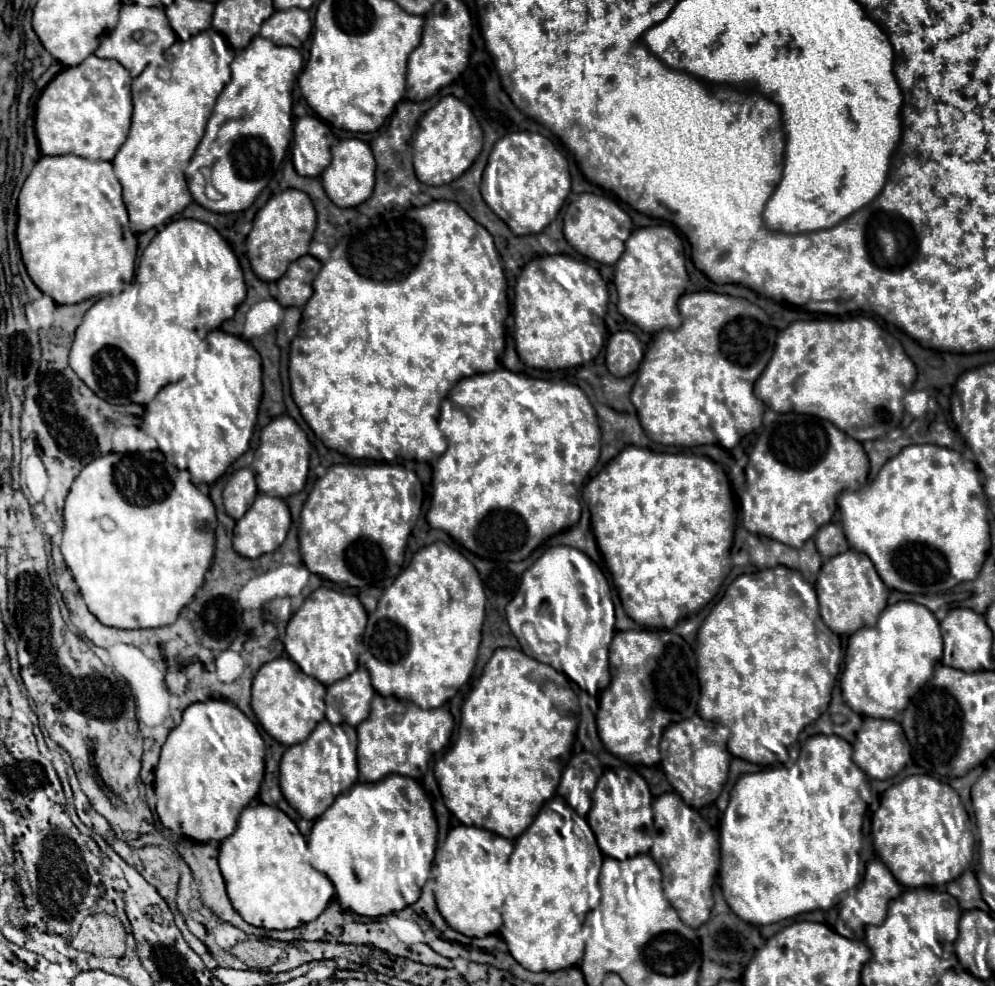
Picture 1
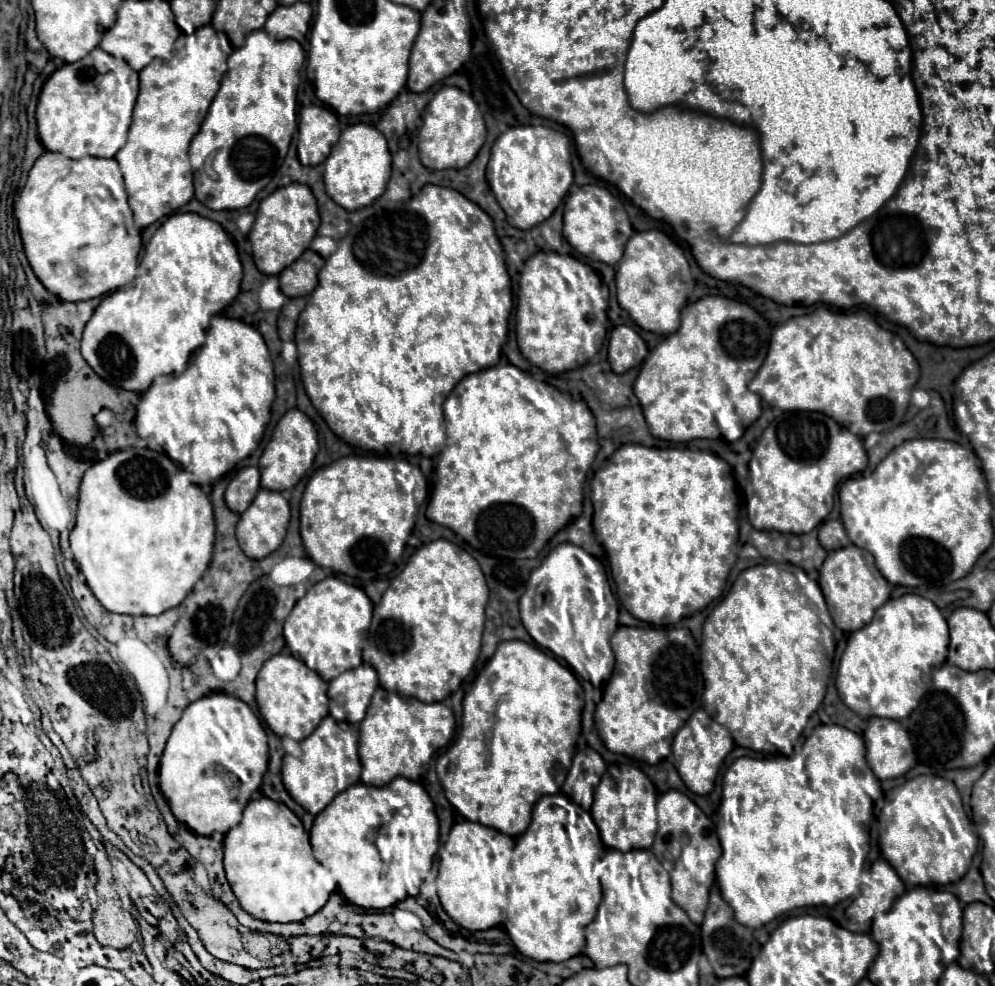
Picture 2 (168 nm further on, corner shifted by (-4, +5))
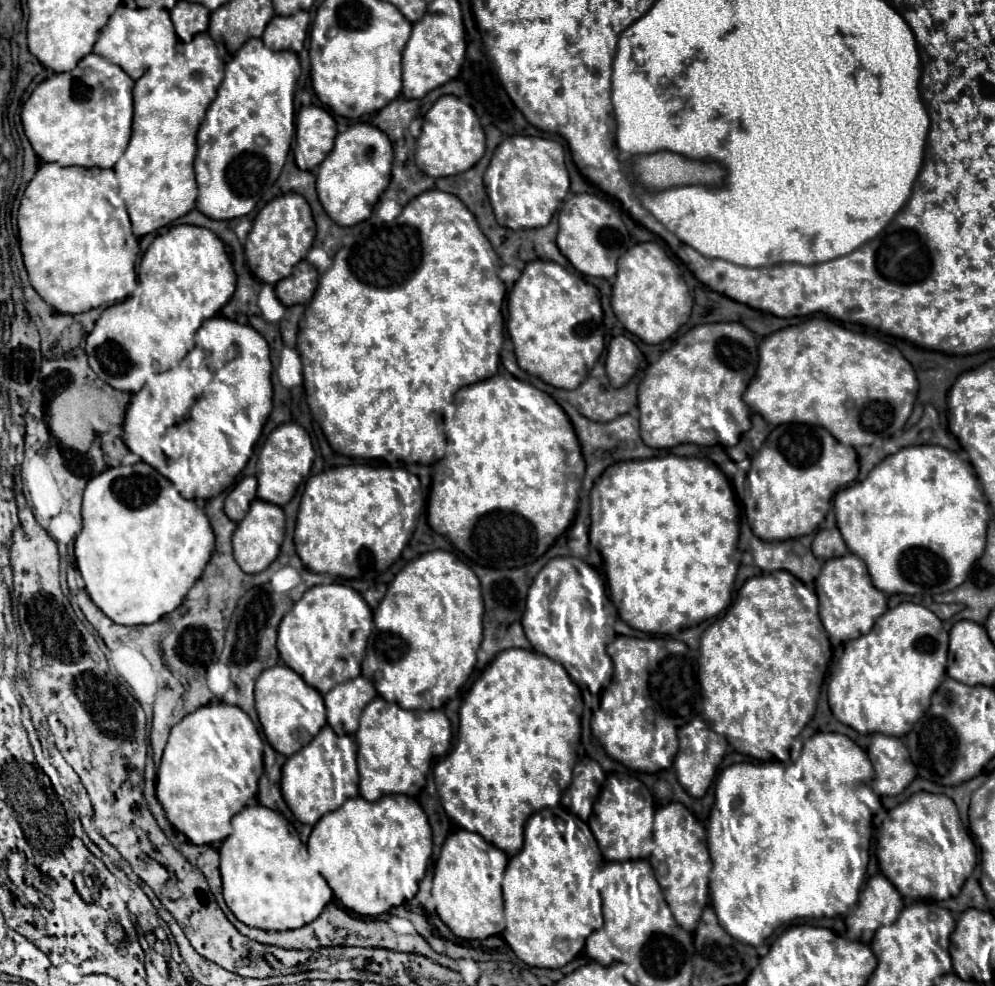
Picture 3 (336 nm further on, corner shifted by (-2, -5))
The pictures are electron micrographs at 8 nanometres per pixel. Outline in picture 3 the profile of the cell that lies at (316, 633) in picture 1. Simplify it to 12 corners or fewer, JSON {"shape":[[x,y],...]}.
{"shape":[[316,585],[282,619],[278,653],[324,695],[360,675],[372,611]]}

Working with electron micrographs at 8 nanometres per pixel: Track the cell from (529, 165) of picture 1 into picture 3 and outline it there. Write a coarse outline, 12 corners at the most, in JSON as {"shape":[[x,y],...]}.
{"shape":[[512,135],[484,173],[496,221],[546,227],[570,191],[558,141]]}

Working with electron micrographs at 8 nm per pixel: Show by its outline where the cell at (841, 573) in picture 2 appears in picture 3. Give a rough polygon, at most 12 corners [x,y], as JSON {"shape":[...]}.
{"shape":[[852,553],[816,577],[820,619],[842,643],[888,609]]}

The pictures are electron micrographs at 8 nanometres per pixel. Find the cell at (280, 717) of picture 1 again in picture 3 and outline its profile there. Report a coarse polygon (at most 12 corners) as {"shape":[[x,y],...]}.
{"shape":[[278,663],[256,681],[268,743],[290,757],[326,725],[322,695]]}

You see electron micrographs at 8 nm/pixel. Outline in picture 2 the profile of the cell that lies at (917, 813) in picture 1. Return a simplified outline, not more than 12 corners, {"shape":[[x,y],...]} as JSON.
{"shape":[[956,785],[886,792],[884,859],[908,885],[948,885],[978,837]]}

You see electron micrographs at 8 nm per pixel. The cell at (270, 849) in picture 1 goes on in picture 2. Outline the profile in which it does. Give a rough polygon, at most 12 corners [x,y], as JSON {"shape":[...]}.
{"shape":[[252,799],[224,837],[244,911],[292,923],[336,889],[302,821]]}

